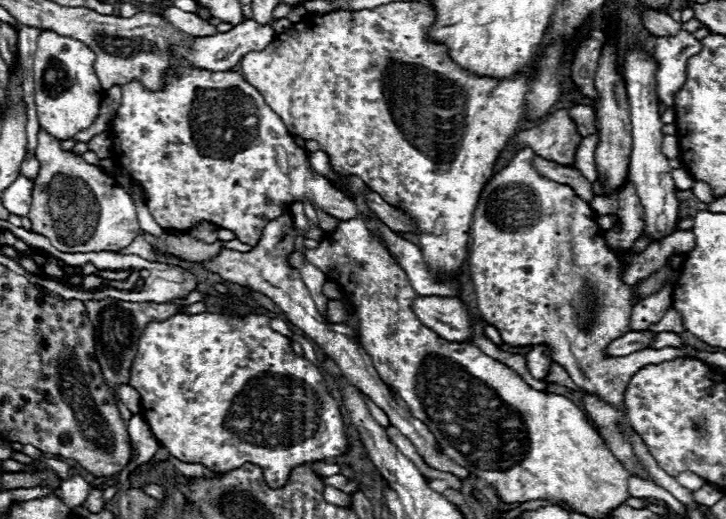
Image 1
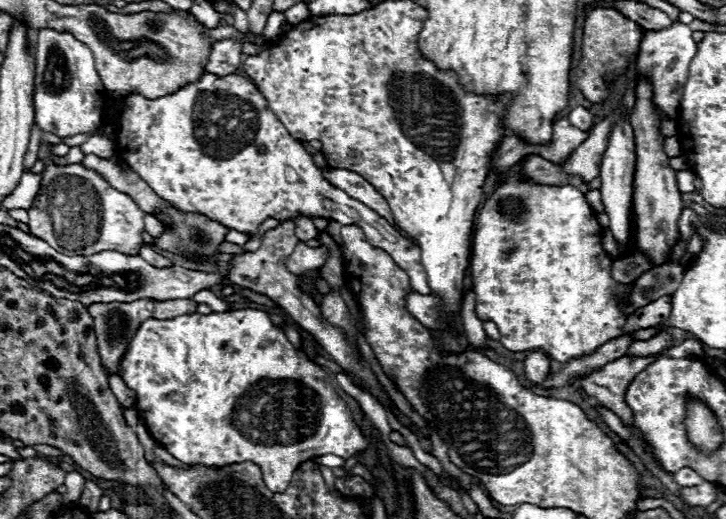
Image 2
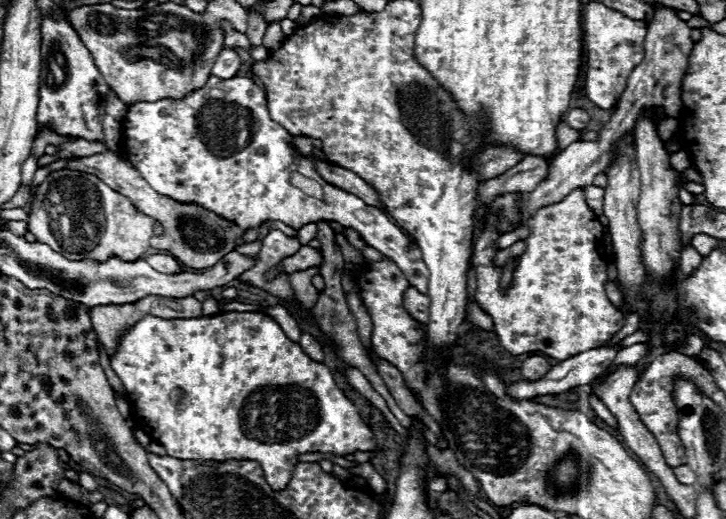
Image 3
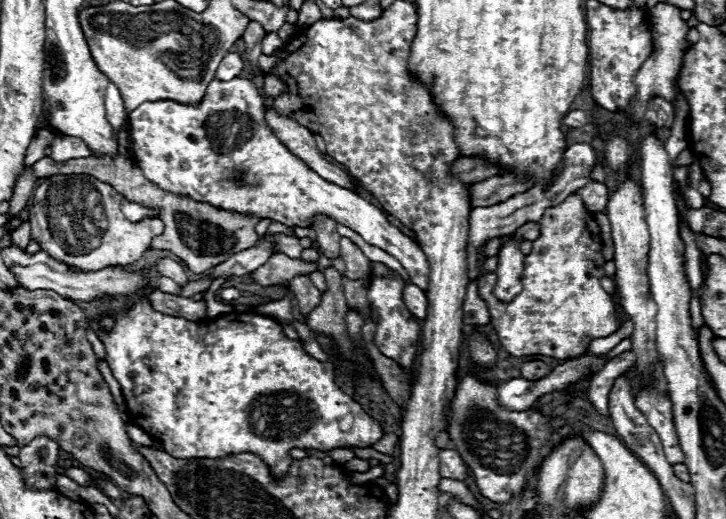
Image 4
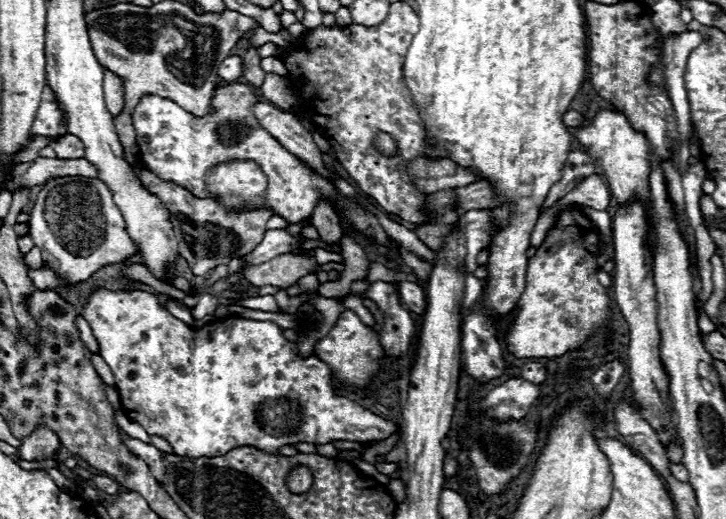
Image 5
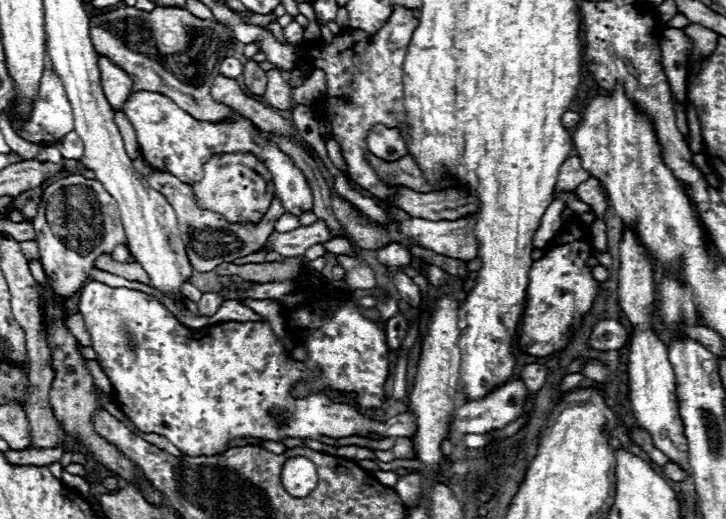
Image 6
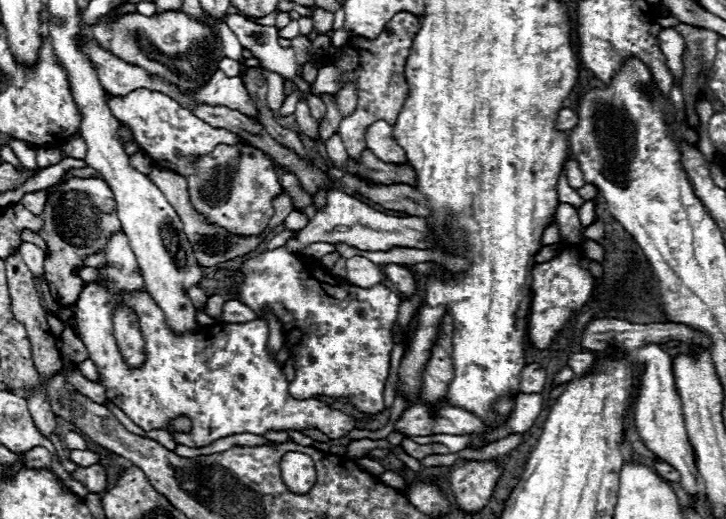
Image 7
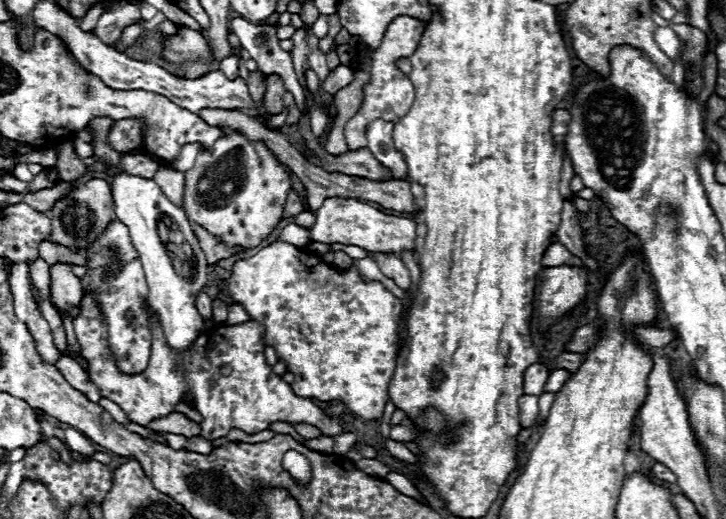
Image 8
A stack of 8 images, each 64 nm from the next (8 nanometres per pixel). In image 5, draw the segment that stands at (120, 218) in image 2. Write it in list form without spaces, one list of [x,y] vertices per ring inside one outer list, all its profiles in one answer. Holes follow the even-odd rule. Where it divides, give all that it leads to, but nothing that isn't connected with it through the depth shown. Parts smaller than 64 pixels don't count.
[[[50,178],[36,192],[28,226],[44,262],[72,282],[88,280],[102,266],[122,264],[138,254],[138,246],[128,236],[126,222],[112,200],[110,188],[98,178]]]

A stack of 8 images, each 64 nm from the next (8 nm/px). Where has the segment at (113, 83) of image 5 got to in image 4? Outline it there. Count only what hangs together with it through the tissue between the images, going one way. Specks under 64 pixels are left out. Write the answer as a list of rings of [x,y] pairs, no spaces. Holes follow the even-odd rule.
[[[110,82],[106,88],[106,112],[108,112],[108,124],[112,126],[114,132],[118,132],[124,126],[126,120],[126,108],[122,102],[122,96],[118,92],[118,88]]]

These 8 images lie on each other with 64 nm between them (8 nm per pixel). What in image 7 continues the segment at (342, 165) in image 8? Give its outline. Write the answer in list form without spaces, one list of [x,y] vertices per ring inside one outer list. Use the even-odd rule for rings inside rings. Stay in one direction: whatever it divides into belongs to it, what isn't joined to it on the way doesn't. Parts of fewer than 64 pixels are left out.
[[[364,152],[360,164],[356,164],[354,160],[348,160],[346,170],[347,173],[364,174],[368,178],[372,178],[378,184],[410,184],[410,186],[418,186],[416,180],[416,172],[414,168],[404,162],[404,164],[384,164],[382,160],[378,160],[376,156],[372,156],[372,152]]]

